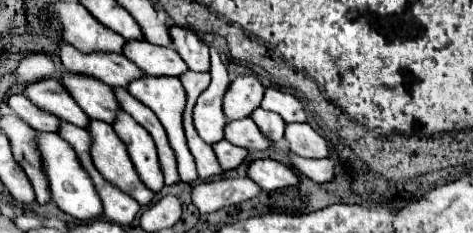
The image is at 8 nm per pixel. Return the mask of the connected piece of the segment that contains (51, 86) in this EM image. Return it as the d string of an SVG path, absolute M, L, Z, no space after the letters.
M40 79L28 83L24 95L30 97L30 101L38 105L38 109L46 109L56 117L62 117L62 121L70 121L78 127L88 125L88 115L74 103L74 99L68 95L58 79Z

